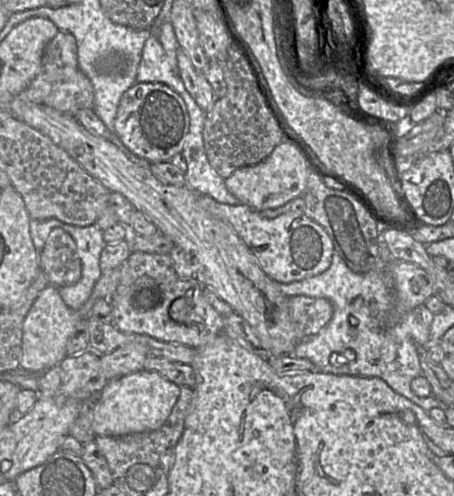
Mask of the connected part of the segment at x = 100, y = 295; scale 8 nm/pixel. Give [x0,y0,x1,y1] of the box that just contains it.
[20,265,121,374]

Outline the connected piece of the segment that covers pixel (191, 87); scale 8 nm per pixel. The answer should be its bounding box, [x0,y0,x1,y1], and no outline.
[177,46,218,111]

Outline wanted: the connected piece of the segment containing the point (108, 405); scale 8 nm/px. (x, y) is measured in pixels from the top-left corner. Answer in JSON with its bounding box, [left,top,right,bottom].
[93,369,180,437]

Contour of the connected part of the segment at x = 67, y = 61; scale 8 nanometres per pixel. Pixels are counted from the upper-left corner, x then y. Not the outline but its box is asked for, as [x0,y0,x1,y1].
[18,32,94,116]

